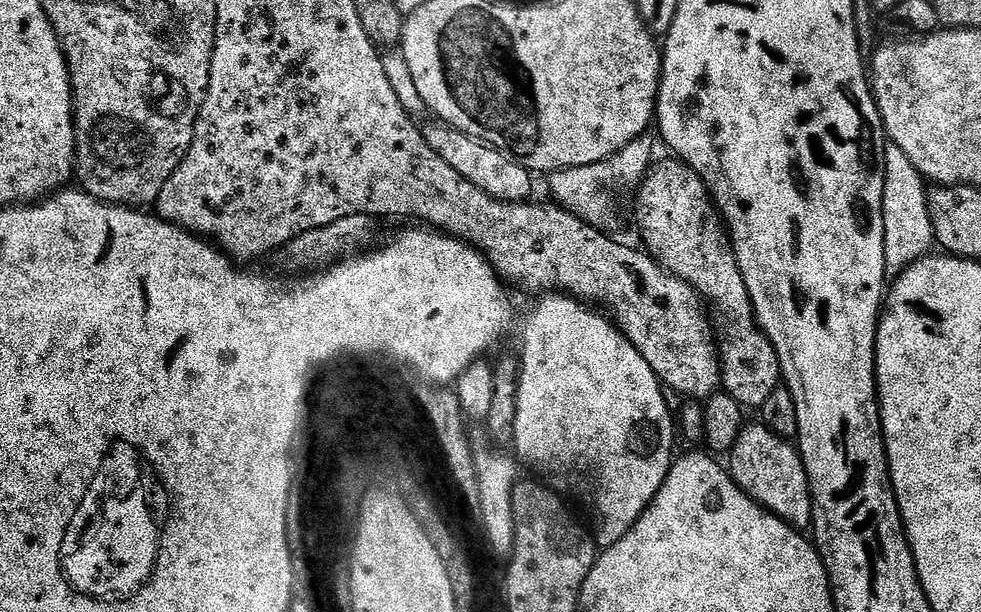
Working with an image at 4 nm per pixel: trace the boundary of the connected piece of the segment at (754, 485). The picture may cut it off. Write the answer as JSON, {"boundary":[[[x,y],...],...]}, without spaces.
{"boundary":[[[763,422],[756,424],[745,423],[737,436],[737,441],[730,453],[730,471],[732,479],[739,484],[740,489],[746,495],[757,500],[762,507],[773,512],[775,516],[781,516],[787,524],[801,530],[807,529],[812,523],[812,491],[808,489],[808,473],[806,460],[796,453],[797,445],[791,439],[784,439],[778,433],[774,433]]]}

